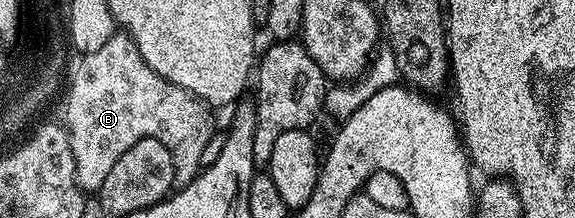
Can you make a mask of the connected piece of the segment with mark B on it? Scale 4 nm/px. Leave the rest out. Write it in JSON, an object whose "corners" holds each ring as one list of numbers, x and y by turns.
{"corners":[[126,35,111,37,105,47,82,54,80,61,83,62,76,67,75,74,71,77,71,90,67,93,67,121,65,120,65,128,73,147,73,163,79,186,84,191,98,191,101,183,105,183,105,175,109,175,113,163,117,163,117,159,125,155,125,151,129,151,133,143,146,137,157,139,165,143,165,147,169,147,169,155,173,155,176,186,188,185,201,168,201,151,205,151,209,139,217,131,217,125,211,118,212,110,189,91,154,73,149,63,141,59,131,38]]}

